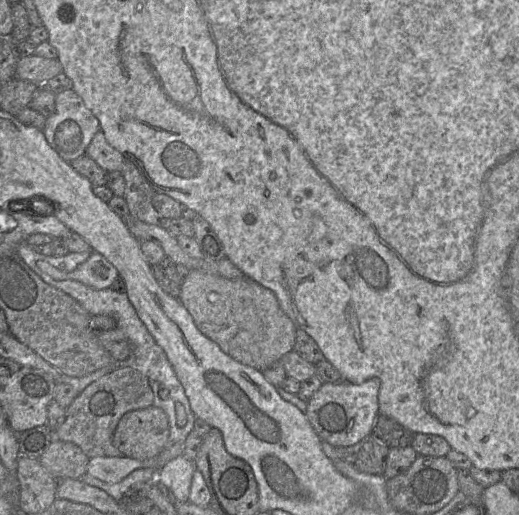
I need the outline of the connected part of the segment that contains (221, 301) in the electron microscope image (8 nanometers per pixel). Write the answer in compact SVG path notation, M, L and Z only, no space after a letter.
M191 270L182 282L178 300L207 338L234 360L261 372L294 350L296 327L283 312L275 293L243 277L227 279L200 270Z

